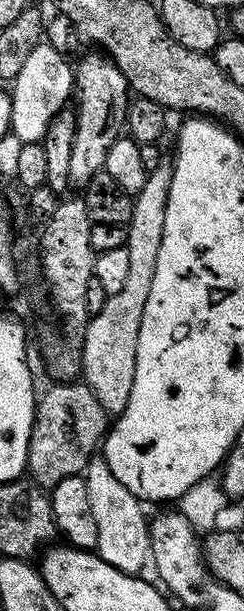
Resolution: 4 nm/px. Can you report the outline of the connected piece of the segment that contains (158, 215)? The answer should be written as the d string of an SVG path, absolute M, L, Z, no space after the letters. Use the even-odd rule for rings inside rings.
M163 161L159 165L159 169L149 172L147 181L143 185L143 189L139 189L139 193L133 196L133 212L129 218L127 224L127 241L125 242L125 248L128 254L128 272L125 278L123 289L119 289L119 293L108 296L104 300L106 302L101 308L92 312L91 318L87 324L85 324L85 338L81 349L81 366L83 368L84 382L89 384L89 387L95 393L95 397L99 397L99 405L103 405L103 409L108 411L110 416L116 417L123 413L123 409L127 409L127 401L131 397L131 385L135 381L135 365L137 364L137 342L139 341L139 325L143 321L143 309L147 305L147 296L151 294L151 281L155 281L155 261L159 261L159 245L163 245L163 221L167 217L167 193L171 189L171 177L173 176L172 162Z

